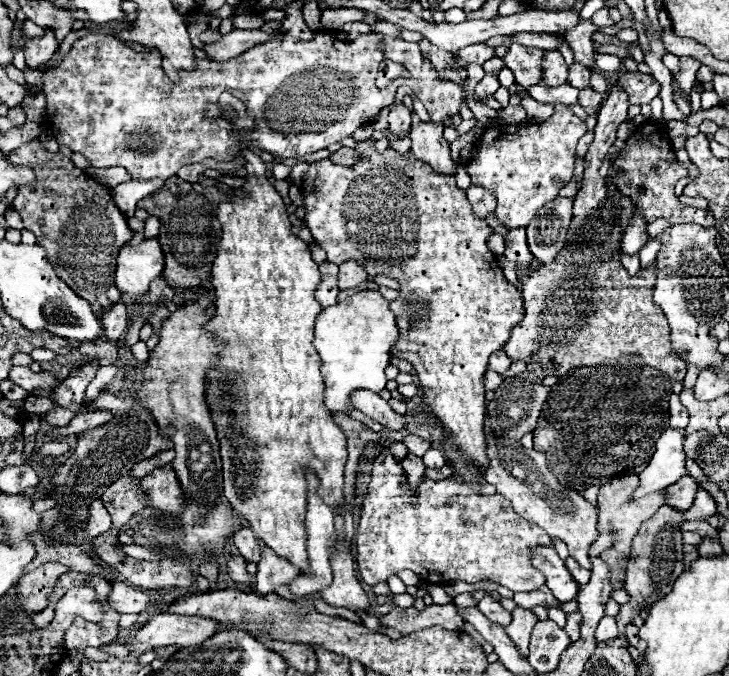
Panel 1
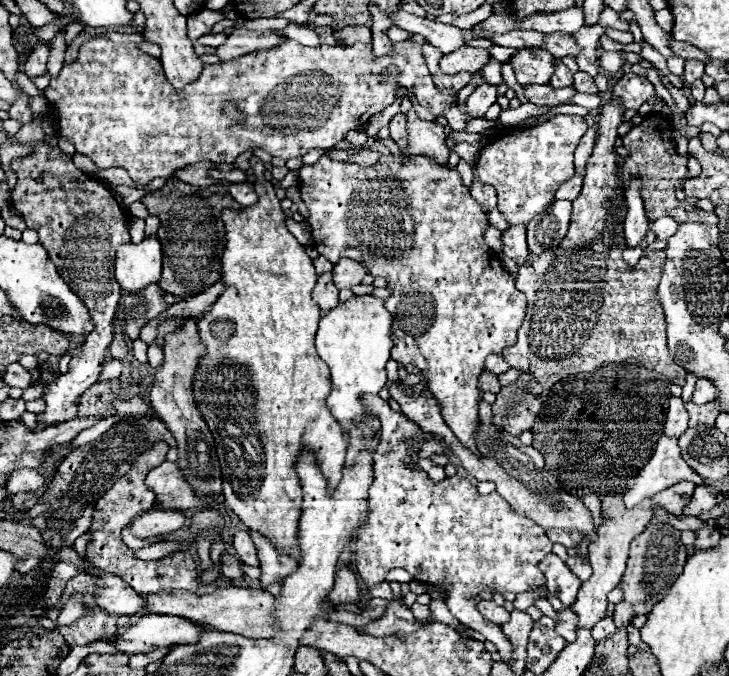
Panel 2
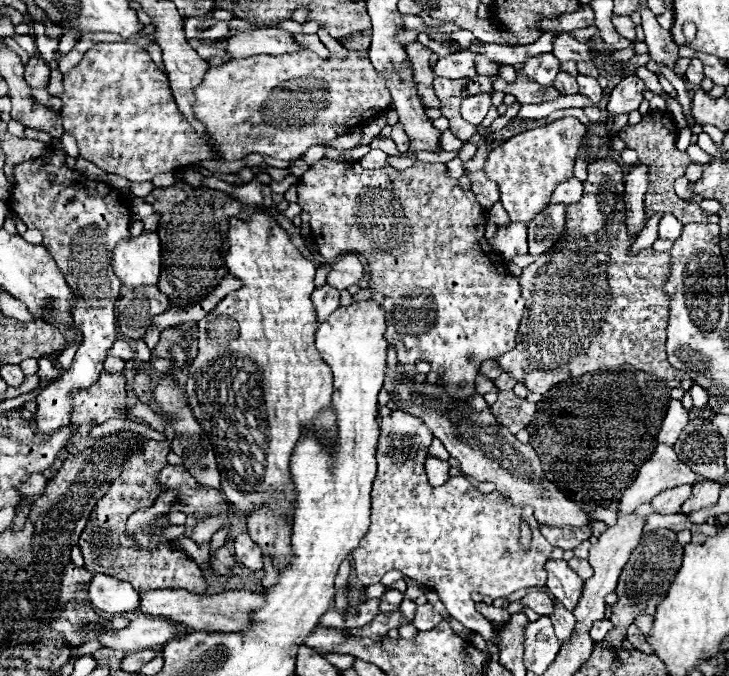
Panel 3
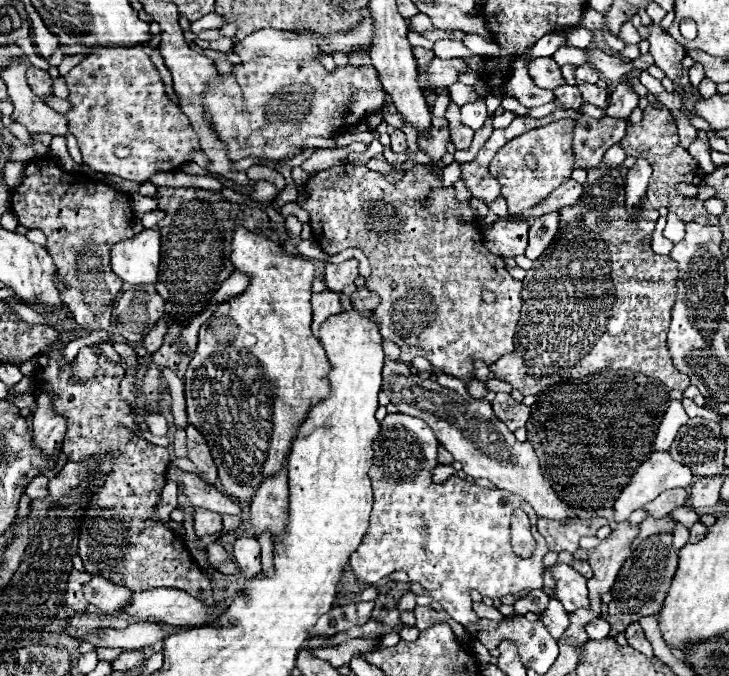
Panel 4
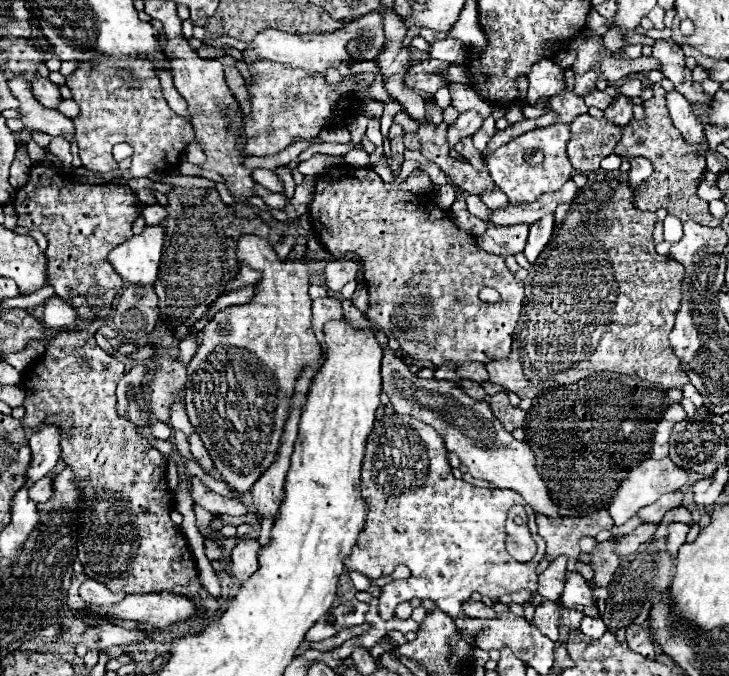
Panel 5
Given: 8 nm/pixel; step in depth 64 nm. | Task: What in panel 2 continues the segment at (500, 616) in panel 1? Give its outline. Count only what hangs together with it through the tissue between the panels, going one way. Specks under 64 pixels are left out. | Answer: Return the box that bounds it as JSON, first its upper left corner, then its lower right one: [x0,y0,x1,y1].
[478,600,510,624]

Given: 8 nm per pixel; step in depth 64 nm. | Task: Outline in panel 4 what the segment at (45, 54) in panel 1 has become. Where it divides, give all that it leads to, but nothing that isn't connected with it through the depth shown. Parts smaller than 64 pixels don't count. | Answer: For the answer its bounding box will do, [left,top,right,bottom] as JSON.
[26,66,52,98]

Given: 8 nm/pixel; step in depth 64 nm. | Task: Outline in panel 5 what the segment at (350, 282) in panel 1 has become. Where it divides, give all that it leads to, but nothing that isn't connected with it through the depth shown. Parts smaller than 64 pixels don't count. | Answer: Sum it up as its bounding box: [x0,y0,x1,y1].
[326,260,358,292]

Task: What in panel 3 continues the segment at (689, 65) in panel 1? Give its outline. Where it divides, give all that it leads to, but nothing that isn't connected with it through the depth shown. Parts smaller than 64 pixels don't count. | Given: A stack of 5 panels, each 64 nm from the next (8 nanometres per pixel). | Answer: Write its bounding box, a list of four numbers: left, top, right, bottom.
[686,58,704,84]

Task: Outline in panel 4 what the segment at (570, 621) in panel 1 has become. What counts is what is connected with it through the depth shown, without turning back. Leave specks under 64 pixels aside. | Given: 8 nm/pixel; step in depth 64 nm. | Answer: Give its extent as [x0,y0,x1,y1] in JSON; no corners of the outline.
[538,598,568,640]

